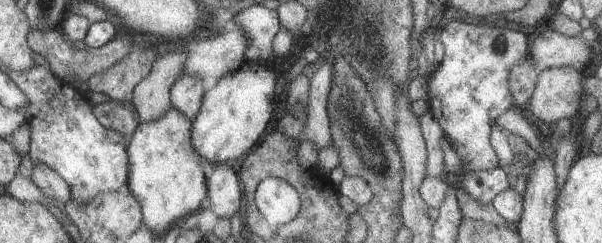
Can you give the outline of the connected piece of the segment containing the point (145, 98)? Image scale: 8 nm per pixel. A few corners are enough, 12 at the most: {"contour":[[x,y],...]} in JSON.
{"contour":[[184,53],[158,57],[134,89],[140,122],[171,108],[171,88],[183,75]]}

